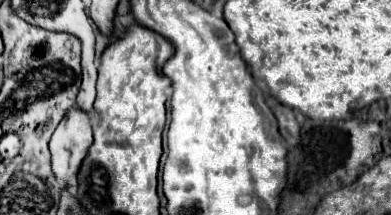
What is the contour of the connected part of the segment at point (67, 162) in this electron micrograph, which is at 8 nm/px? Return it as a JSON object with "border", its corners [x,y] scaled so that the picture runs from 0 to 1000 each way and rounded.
{"border":[[[189,488],[148,572],[128,647],[138,814],[159,833],[169,860],[179,860],[174,833],[199,805],[205,758],[220,730],[230,674],[235,674],[230,535]]]}

